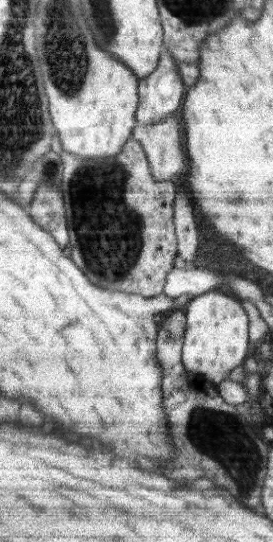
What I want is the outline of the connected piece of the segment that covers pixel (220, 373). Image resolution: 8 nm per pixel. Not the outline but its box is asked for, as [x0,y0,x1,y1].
[185,290,255,386]

